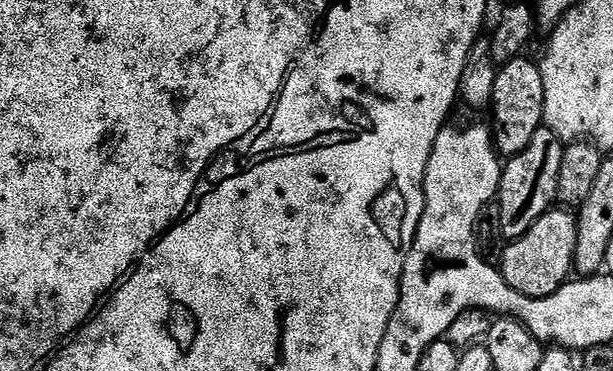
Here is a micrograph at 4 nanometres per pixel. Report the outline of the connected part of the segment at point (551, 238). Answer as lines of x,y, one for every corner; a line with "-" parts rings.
548,208
524,235
505,244
498,262
500,274
514,291
527,297
554,295
573,276
579,234
578,217
571,208

